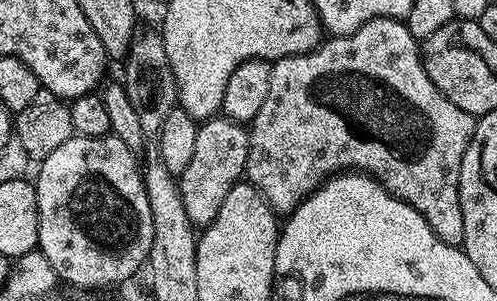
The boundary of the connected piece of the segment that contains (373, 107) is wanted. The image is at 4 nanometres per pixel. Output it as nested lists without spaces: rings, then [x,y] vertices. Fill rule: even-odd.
[[[379,16],[373,20],[368,20],[358,30],[354,30],[345,36],[332,36],[325,39],[313,52],[306,54],[298,54],[297,56],[287,56],[281,60],[275,61],[270,70],[270,90],[266,93],[266,103],[262,105],[262,110],[258,110],[258,114],[254,117],[248,128],[248,157],[246,158],[246,166],[244,167],[246,173],[247,183],[253,184],[255,188],[266,198],[268,205],[272,207],[273,212],[277,214],[292,214],[296,209],[303,205],[304,201],[311,197],[312,193],[319,189],[320,185],[327,181],[329,176],[337,174],[367,174],[373,176],[376,182],[380,184],[384,190],[390,193],[393,198],[406,202],[410,208],[416,211],[418,216],[421,216],[425,224],[430,226],[430,230],[434,234],[438,234],[438,238],[442,242],[446,242],[449,246],[463,245],[464,235],[466,234],[466,222],[462,218],[462,202],[460,201],[460,171],[462,170],[462,154],[466,154],[466,146],[470,146],[470,138],[476,129],[477,117],[466,114],[466,110],[458,110],[458,106],[454,106],[454,102],[450,102],[450,98],[446,98],[446,94],[442,94],[438,90],[438,86],[434,86],[434,82],[430,82],[430,74],[426,74],[424,63],[420,60],[421,45],[412,37],[407,23],[403,19],[394,16]]]

